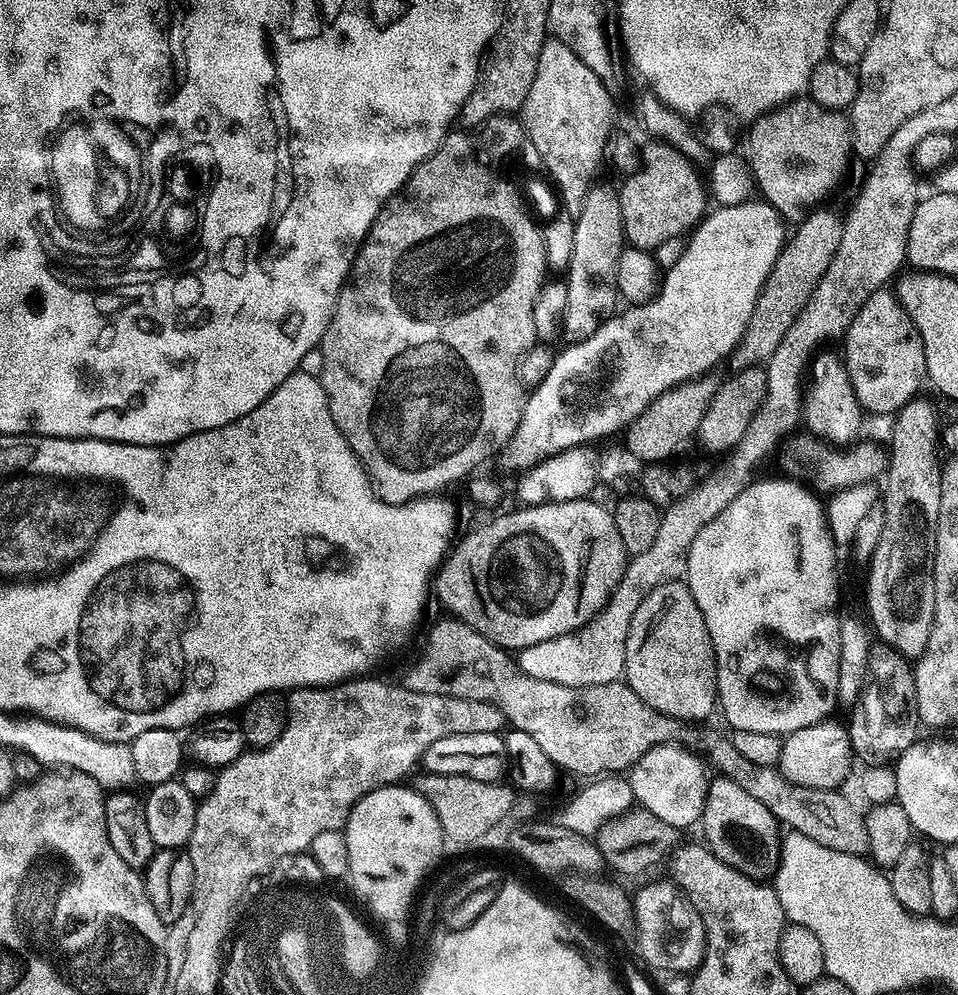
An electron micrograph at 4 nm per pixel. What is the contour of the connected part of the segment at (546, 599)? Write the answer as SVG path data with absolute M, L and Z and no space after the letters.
M592 498L574 501L554 501L546 504L533 504L520 506L517 512L508 512L505 516L496 516L493 520L485 522L481 528L468 532L464 537L459 537L458 543L451 549L447 560L438 570L434 580L434 594L440 598L446 607L452 608L451 615L461 620L463 624L469 624L478 634L482 634L490 642L494 642L499 648L513 650L512 648L536 648L539 649L548 640L558 638L562 634L577 632L586 622L590 622L604 609L608 599L612 597L613 590L624 577L624 568L630 559L628 551L622 546L622 534L618 534L618 526L614 522L612 512L604 509L602 505L595 504Z

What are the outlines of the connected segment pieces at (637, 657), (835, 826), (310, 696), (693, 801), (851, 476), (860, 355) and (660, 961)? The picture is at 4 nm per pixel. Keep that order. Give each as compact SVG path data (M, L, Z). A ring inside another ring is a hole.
M683 579L671 580L650 590L650 594L642 598L642 606L634 610L634 618L630 618L630 634L626 634L622 680L634 694L638 694L638 698L642 698L642 702L646 702L646 706L681 722L704 720L712 711L717 711L716 655L710 630L706 630L706 618L702 618L702 610L698 610L698 602L694 602L694 594L690 594Z
M712 736L708 740L708 756L712 759L711 767L717 768L721 777L738 782L742 790L746 790L785 829L802 834L806 838L814 838L822 846L830 846L830 850L842 850L842 854L854 854L864 856L868 850L868 839L864 826L864 817L861 809L856 809L846 797L843 791L834 788L811 788L810 786L798 786L790 782L776 768L770 766L757 766L747 758L742 758L738 750L734 750L731 739L725 736Z
M357 678L354 680L346 680L327 688L295 689L295 691L287 697L289 714L288 725L282 730L278 742L274 742L269 748L245 750L234 762L230 762L225 768L219 769L214 790L202 801L199 808L204 812L208 812L208 808L212 808L212 804L216 804L216 808L220 808L220 804L224 804L224 816L228 816L228 808L232 808L232 804L240 804L240 808L248 808L248 812L252 812L252 816L256 816L256 812L260 812L260 816L268 816L268 812L272 812L272 816L268 816L268 820L272 820L272 824L280 824L280 828L292 828L292 824L296 824L297 829L308 828L308 830L312 830L314 834L322 834L322 830L341 830L343 829L344 823L348 821L350 810L365 794L374 791L375 788L399 785L401 781L403 781L400 779L402 779L415 764L417 767L417 765L423 761L426 750L431 744L438 742L438 738L449 736L450 734L500 732L501 729L505 727L506 721L504 716L493 704L474 702L466 698L450 698L442 694L422 694L421 692L415 692L414 690L405 688L399 683L396 683L397 685L387 684L384 680L372 679L373 678Z
M676 742L658 744L642 754L640 761L630 769L636 804L650 810L650 814L658 814L662 822L670 822L670 826L678 830L685 830L695 820L697 823L704 814L704 799L710 783L709 769L701 760L694 753L679 748Z
M793 434L780 445L778 457L780 456L780 468L784 471L781 473L797 482L807 481L817 493L833 494L842 491L843 488L872 482L885 475L886 452L885 449L883 452L876 444L857 442L840 449L829 444L827 440L820 440L814 435L800 435Z
M881 290L870 294L870 298L866 298L866 302L862 302L858 314L854 314L854 322L850 322L848 331L842 337L843 344L842 359L848 371L850 386L854 388L854 394L865 413L877 412L880 416L889 415L888 417L891 417L899 412L902 406L917 399L919 392L916 391L919 390L920 383L922 385L925 383L928 374L926 350L922 346L922 338L918 334L914 322L910 322L910 314L906 314L895 291Z
M671 881L656 882L634 896L637 920L636 945L653 971L667 969L676 973L693 973L705 954L705 926L688 897Z

